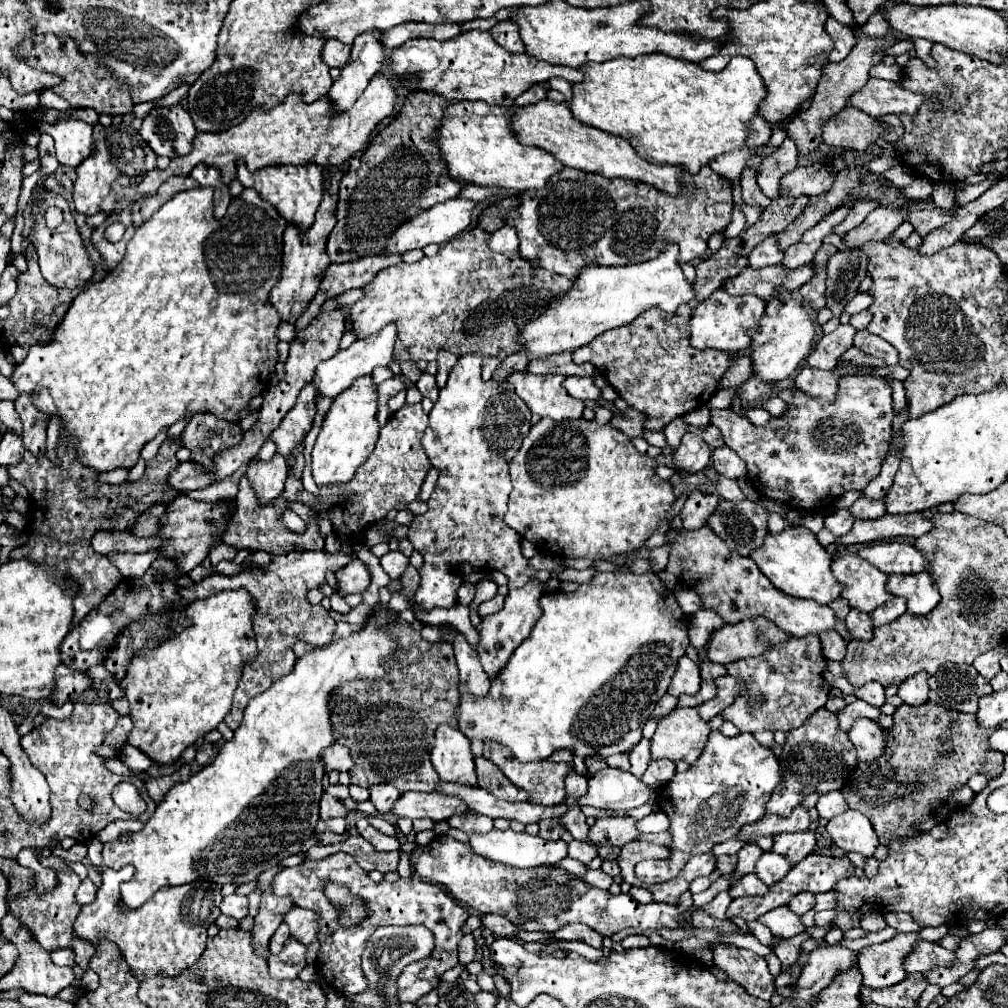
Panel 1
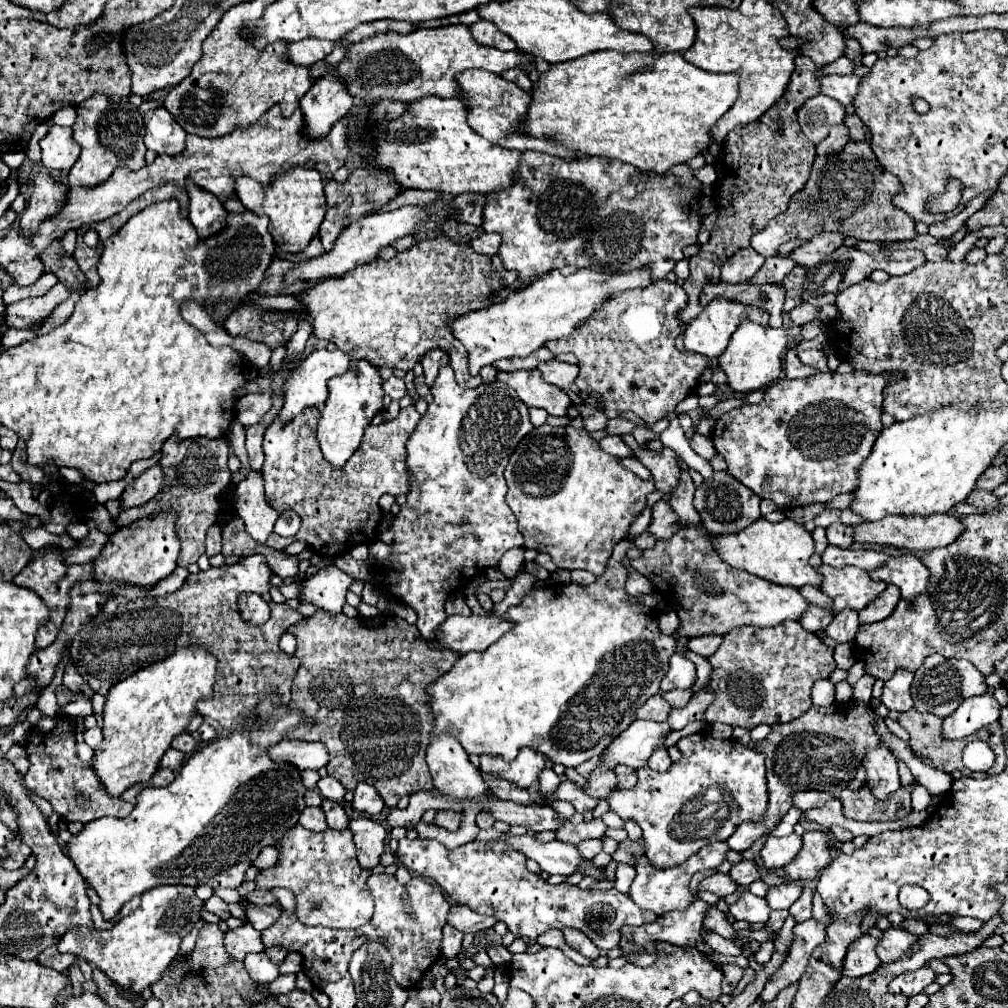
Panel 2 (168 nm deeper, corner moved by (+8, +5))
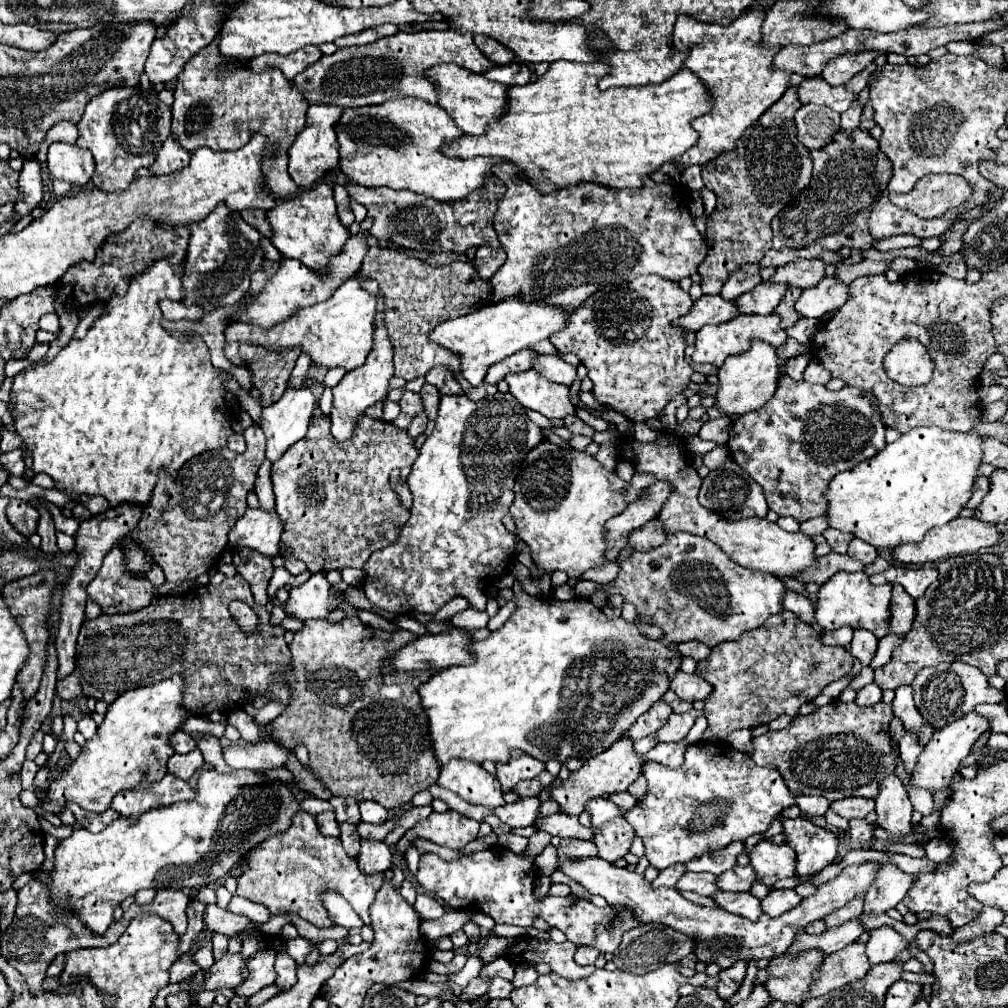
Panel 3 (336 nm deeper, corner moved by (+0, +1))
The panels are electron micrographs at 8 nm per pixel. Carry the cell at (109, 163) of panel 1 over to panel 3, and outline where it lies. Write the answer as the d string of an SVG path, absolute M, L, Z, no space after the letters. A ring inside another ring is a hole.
M114 88L90 100L78 122L78 148L88 148L96 160L96 172L92 182L102 192L122 192L130 186L134 172L138 168L148 168L154 164L156 154L170 134L172 106L158 100L158 92L148 88ZM132 104L136 104L136 122L132 122ZM122 156L122 168L114 162Z

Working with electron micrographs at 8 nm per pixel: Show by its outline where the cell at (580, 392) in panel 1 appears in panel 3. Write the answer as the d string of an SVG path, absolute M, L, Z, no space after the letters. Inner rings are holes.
M536 356L532 360L532 368L544 376L546 380L550 382L556 382L556 384L564 384L564 386L572 386L574 378L576 378L576 368L566 364L562 358L558 356Z

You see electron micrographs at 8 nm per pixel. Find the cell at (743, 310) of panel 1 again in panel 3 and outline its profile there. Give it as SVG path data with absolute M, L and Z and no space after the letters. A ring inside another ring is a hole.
M768 314L768 316L736 316L734 320L728 320L726 324L716 324L716 326L706 326L696 334L696 348L692 354L694 362L700 364L712 364L720 368L728 356L742 354L750 348L752 340L762 340L768 342L774 348L780 348L786 342L786 330L782 330L778 316Z

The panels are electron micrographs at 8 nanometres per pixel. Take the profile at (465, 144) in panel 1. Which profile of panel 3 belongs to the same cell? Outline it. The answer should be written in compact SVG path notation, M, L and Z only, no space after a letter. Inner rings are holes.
M394 98L384 104L346 108L334 130L340 144L342 174L366 188L406 188L442 202L460 200L468 192L482 188L490 166L502 162L496 158L458 160L442 156L440 146L462 136L462 130L458 130L446 110L418 98Z

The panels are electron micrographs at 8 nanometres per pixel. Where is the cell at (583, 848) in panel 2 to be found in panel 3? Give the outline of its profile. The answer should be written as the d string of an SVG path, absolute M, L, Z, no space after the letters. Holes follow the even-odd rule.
M616 818L604 824L602 828L598 828L594 838L594 844L598 846L598 856L608 862L624 858L630 852L634 836L634 828L624 818Z

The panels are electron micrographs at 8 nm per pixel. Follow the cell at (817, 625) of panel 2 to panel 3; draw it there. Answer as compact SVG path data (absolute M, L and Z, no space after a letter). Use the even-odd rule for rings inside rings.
M786 590L782 600L784 600L782 604L784 604L786 610L792 610L796 616L806 620L808 624L812 622L812 618L814 618L814 606L812 606L812 602L806 596L802 596L802 594L794 592L794 590Z

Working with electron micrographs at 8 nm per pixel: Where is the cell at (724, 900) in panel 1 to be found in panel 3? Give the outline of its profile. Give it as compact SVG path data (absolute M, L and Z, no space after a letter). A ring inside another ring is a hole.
M644 924L628 930L622 936L622 942L614 952L612 962L616 964L618 970L644 974L644 972L650 972L650 968L660 968L662 964L672 964L682 960L692 952L692 948L694 948L694 940L690 940L690 936L682 936L680 932L674 932L672 928L666 928L662 924Z

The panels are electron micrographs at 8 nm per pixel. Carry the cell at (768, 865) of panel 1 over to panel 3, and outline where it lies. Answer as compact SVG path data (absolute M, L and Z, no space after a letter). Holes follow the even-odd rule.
M738 864L716 878L716 886L728 892L746 892L754 882L756 882L754 870L750 866L738 866Z

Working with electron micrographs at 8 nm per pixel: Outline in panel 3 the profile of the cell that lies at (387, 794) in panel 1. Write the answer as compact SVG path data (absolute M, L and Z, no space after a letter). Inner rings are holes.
M360 802L360 814L362 814L362 822L370 822L370 824L384 824L388 820L388 810L382 808L378 802Z

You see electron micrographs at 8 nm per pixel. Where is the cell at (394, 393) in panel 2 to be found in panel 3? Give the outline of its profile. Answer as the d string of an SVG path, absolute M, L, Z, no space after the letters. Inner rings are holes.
M404 392L402 394L402 400L400 400L400 408L402 408L402 412L404 414L408 414L408 416L418 416L424 408L422 408L422 400L420 400L420 396L418 394L414 394L414 392Z

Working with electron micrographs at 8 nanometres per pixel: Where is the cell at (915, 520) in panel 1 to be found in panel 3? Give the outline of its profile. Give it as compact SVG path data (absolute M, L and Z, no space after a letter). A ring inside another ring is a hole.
M954 518L944 526L932 528L922 542L918 544L902 544L898 548L894 548L894 556L900 562L906 564L924 564L924 562L936 562L948 556L960 556L960 554L974 554L978 550L996 546L1002 540L1002 532L996 524L986 524L980 522L976 518Z

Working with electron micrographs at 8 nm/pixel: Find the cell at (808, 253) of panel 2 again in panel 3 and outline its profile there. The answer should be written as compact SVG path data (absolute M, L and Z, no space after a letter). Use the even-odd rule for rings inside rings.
M820 258L796 260L794 264L784 264L782 268L778 268L776 274L770 278L770 282L788 284L804 290L808 286L818 284L820 278L824 276L824 270L826 270L826 264Z

